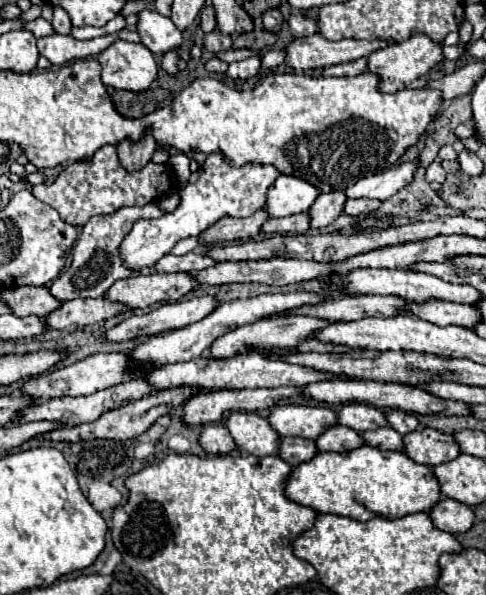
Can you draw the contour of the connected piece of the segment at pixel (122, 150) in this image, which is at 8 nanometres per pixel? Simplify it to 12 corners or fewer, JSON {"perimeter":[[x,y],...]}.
{"perimeter":[[151,132],[139,142],[117,146],[119,162],[129,172],[145,168],[157,144]]}

